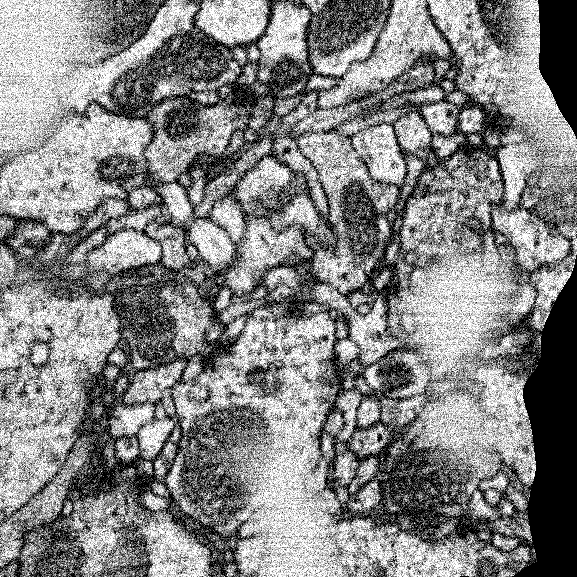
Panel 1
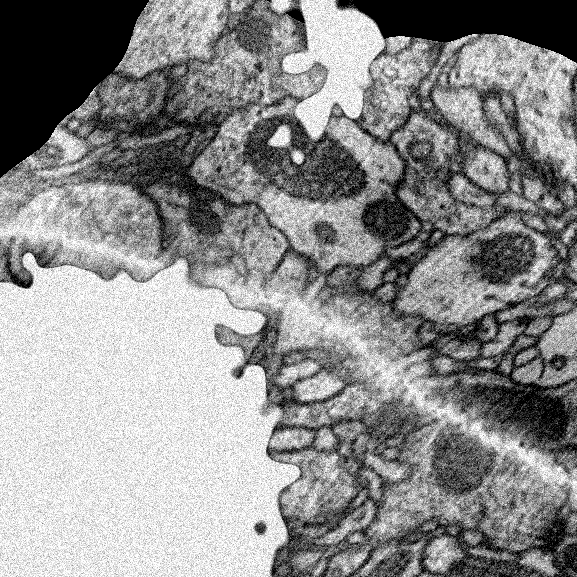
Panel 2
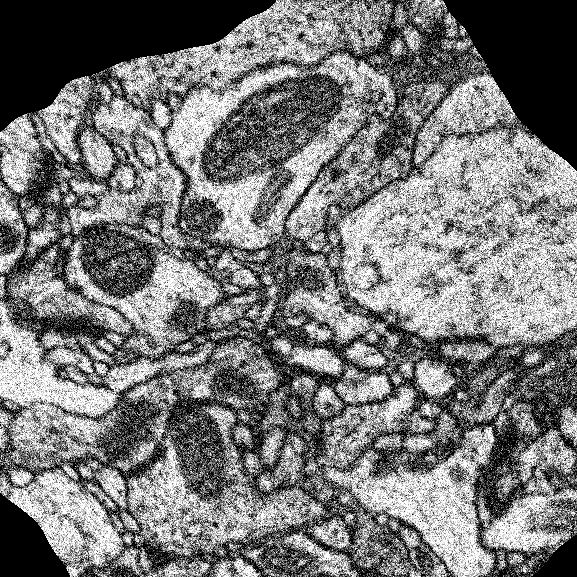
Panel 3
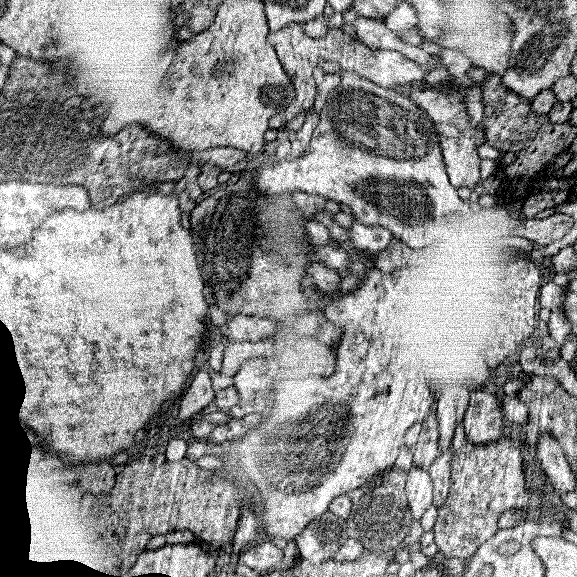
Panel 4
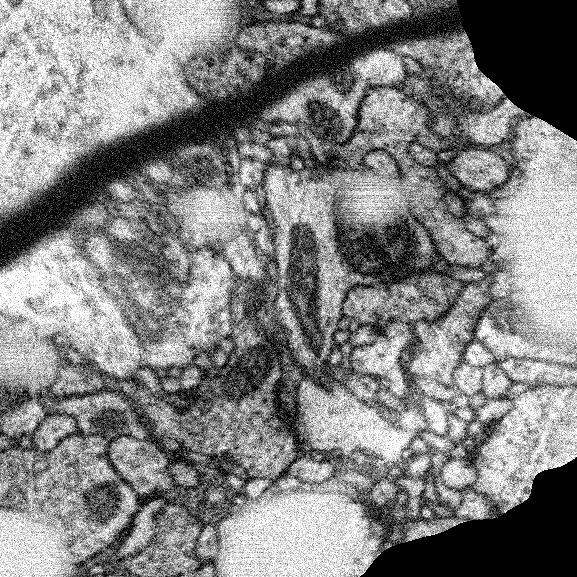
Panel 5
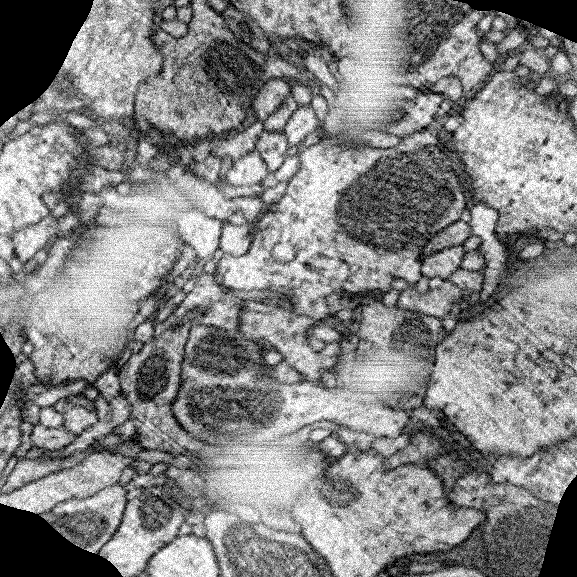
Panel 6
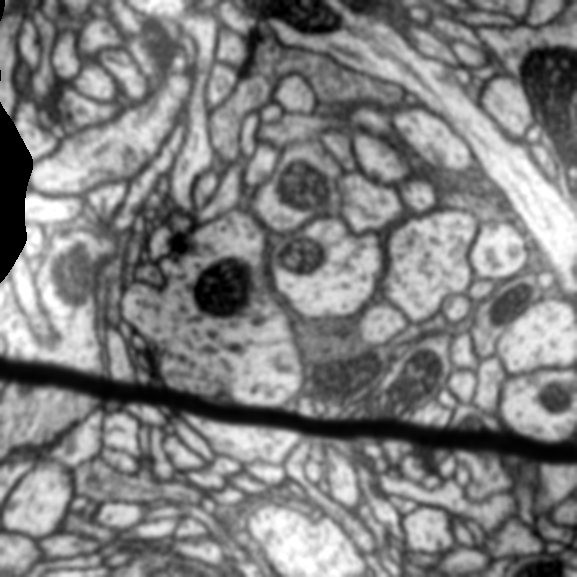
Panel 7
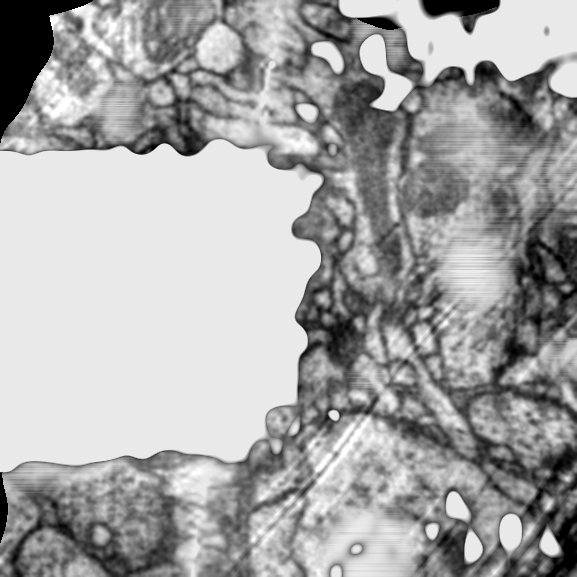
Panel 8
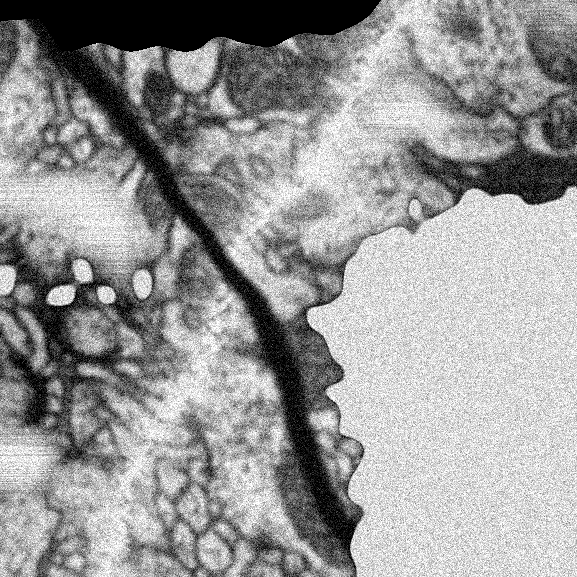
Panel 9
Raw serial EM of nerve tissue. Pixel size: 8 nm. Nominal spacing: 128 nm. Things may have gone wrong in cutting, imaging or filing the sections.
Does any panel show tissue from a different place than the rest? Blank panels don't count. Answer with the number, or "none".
7

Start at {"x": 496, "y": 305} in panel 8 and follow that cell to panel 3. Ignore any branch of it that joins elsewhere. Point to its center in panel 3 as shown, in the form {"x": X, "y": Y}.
{"x": 344, "y": 439}

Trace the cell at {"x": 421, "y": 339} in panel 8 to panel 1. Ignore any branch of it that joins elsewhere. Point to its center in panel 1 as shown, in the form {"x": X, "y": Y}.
{"x": 153, "y": 437}

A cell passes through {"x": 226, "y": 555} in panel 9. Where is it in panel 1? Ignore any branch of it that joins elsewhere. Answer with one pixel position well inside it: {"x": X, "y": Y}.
{"x": 346, "y": 466}

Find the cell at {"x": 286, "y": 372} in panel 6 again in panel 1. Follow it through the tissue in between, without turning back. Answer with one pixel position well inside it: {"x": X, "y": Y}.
{"x": 228, "y": 214}

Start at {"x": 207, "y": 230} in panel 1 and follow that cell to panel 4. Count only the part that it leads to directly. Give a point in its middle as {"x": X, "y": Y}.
{"x": 370, "y": 240}

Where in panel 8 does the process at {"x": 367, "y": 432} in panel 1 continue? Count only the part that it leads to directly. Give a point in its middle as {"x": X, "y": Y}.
{"x": 554, "y": 272}

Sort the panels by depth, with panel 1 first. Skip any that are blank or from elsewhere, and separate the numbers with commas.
1, 6, 9, 4, 5, 3, 2, 8

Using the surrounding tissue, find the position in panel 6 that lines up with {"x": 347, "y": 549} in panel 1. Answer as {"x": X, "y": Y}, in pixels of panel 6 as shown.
{"x": 320, "y": 75}

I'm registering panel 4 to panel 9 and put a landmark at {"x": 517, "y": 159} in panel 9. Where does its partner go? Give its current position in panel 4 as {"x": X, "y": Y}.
{"x": 43, "y": 91}

